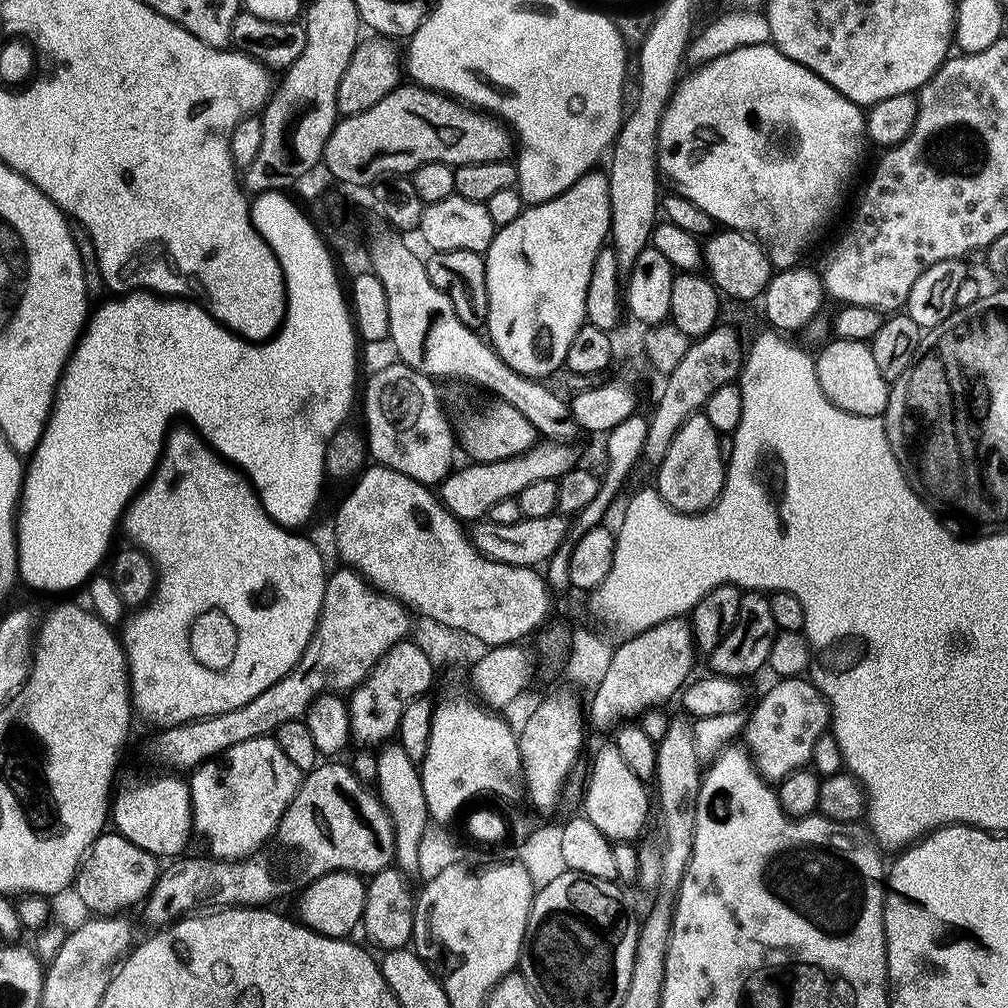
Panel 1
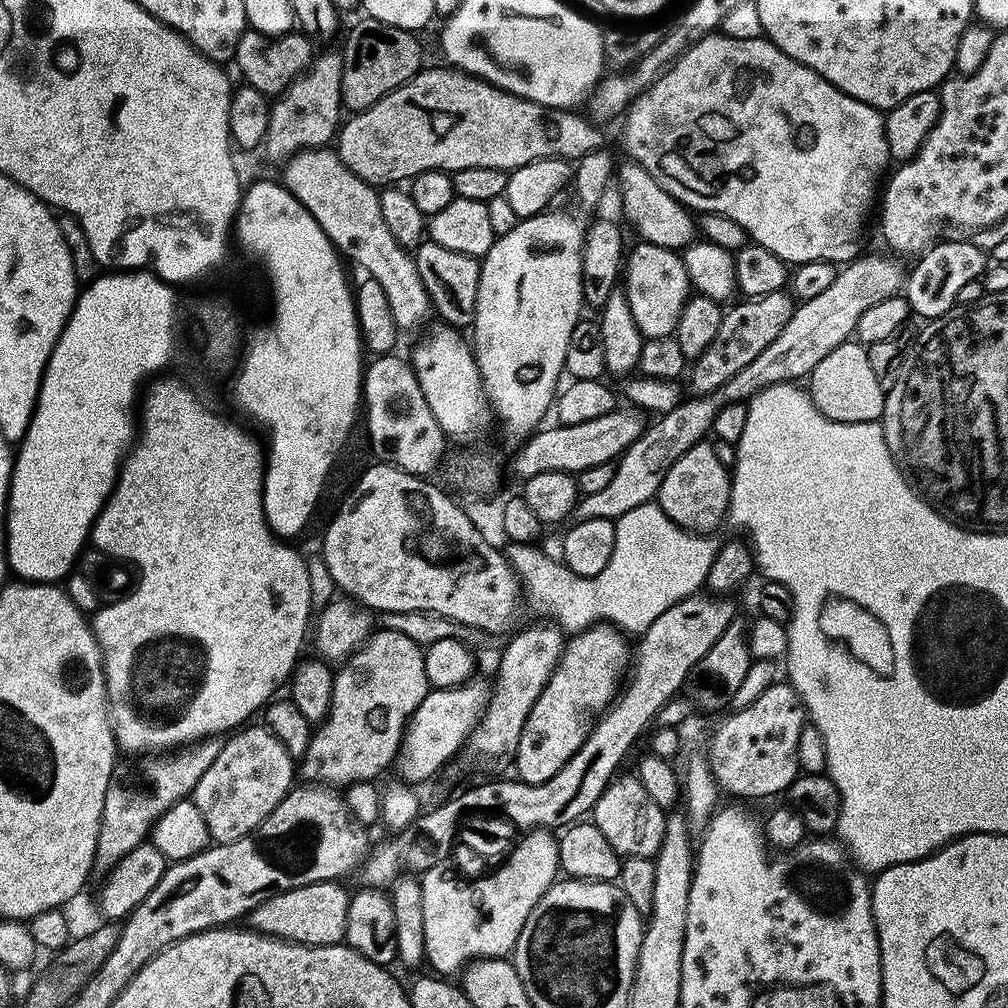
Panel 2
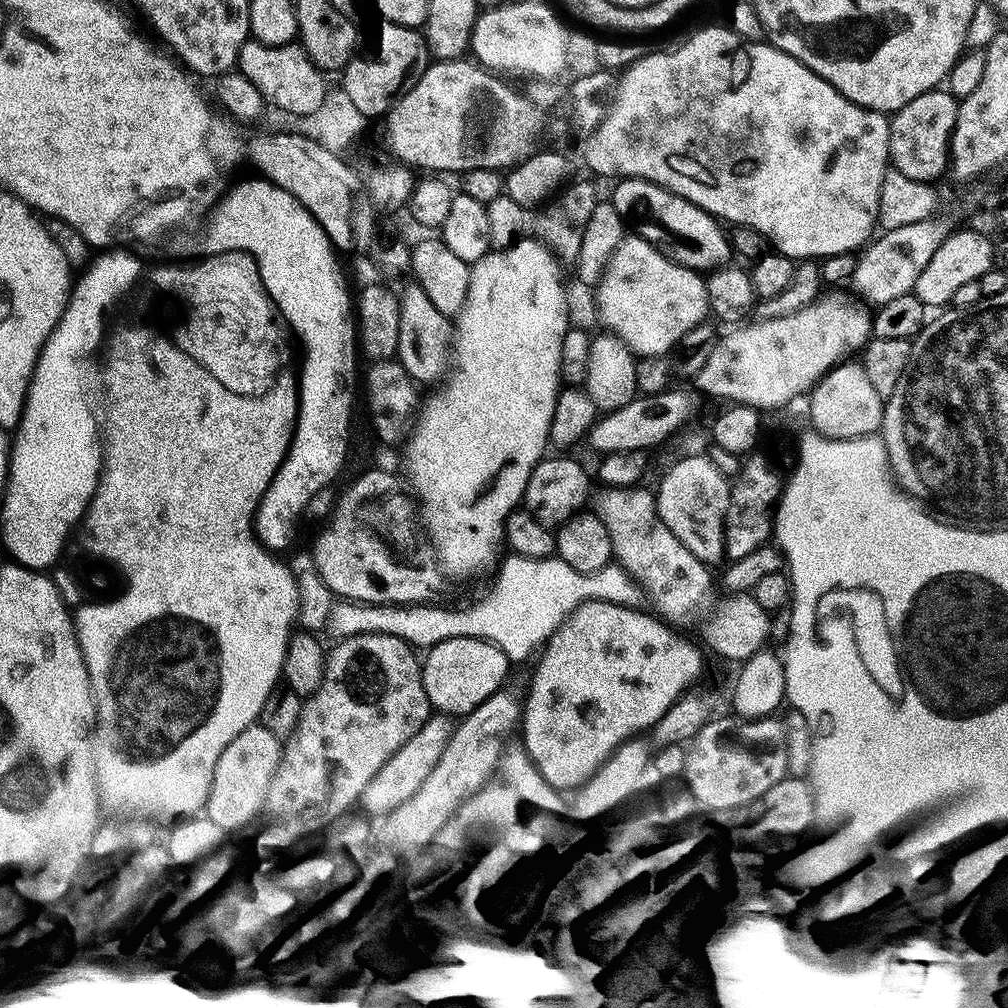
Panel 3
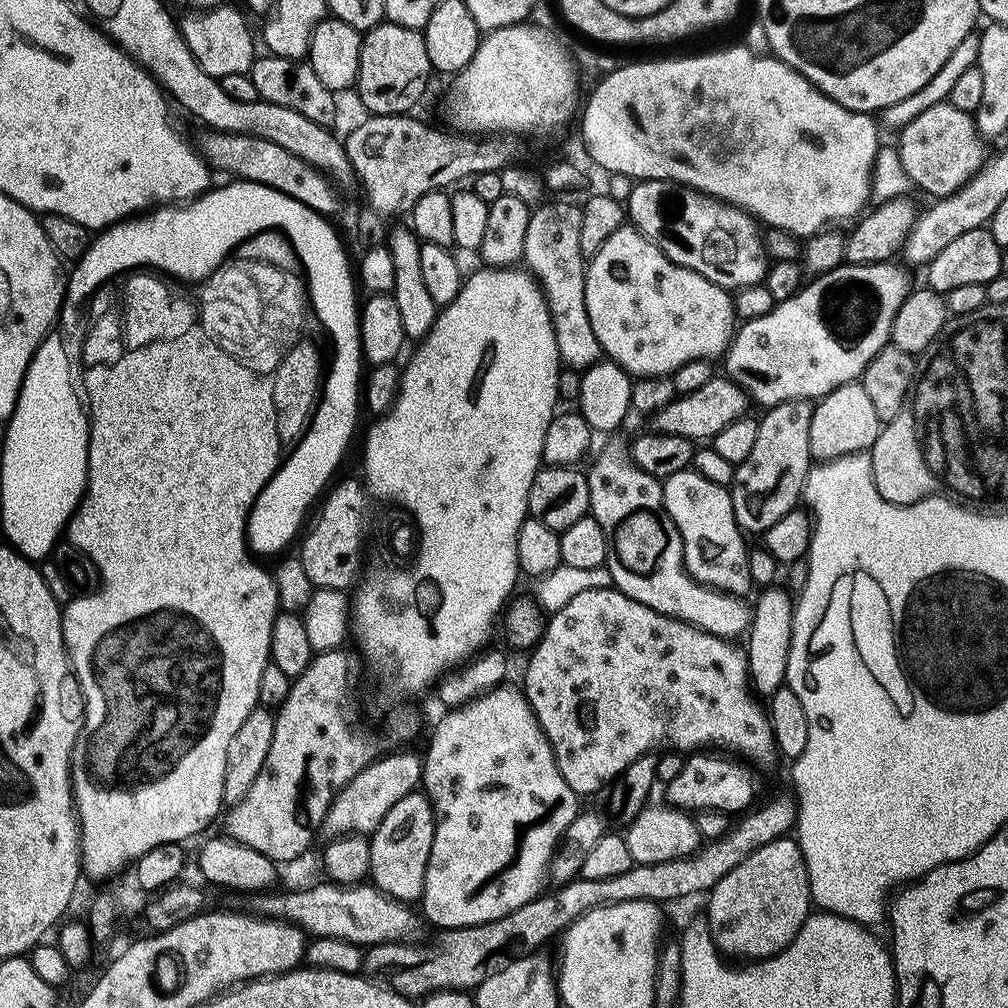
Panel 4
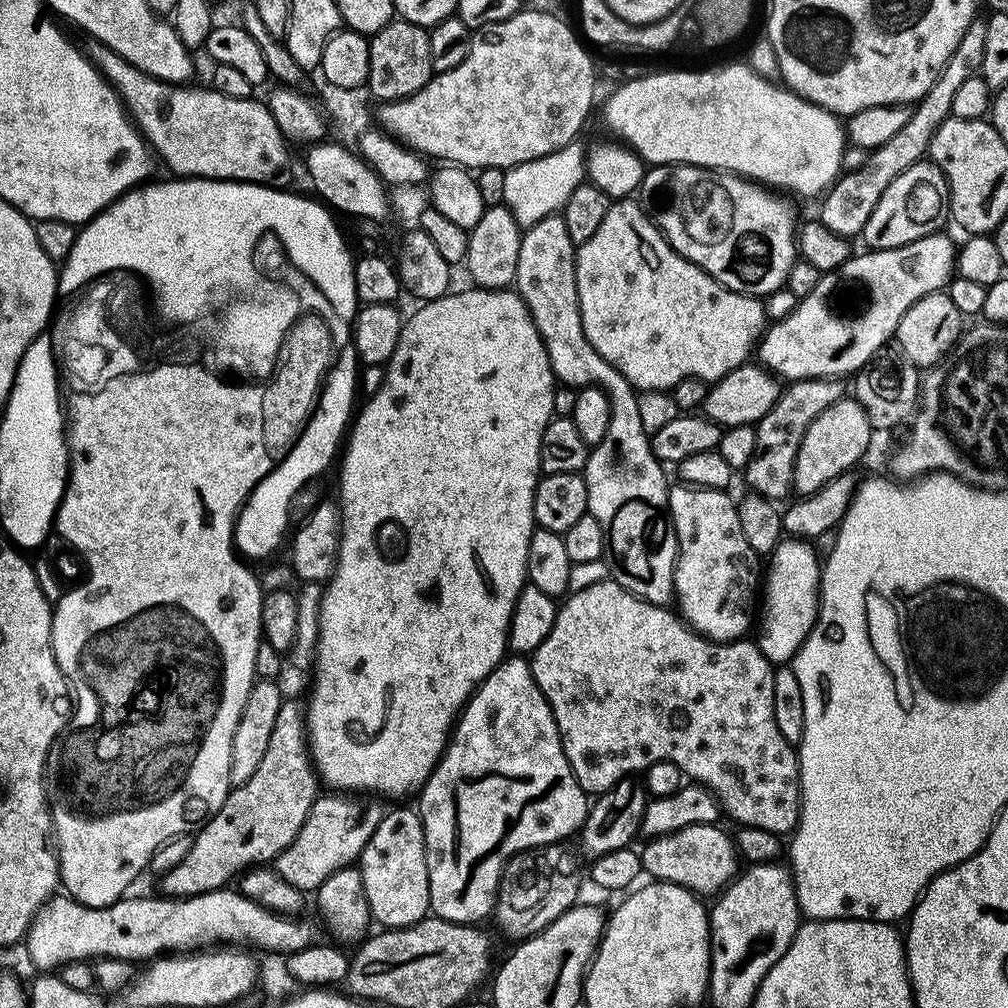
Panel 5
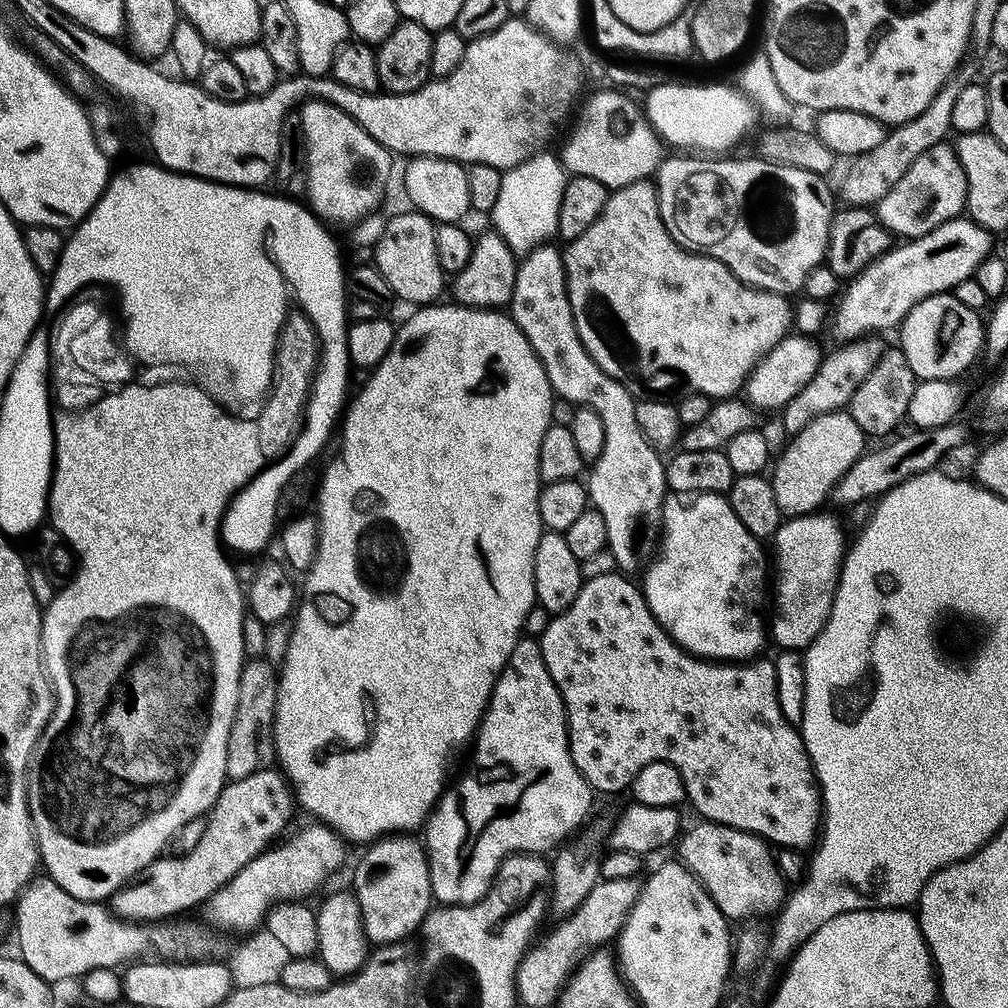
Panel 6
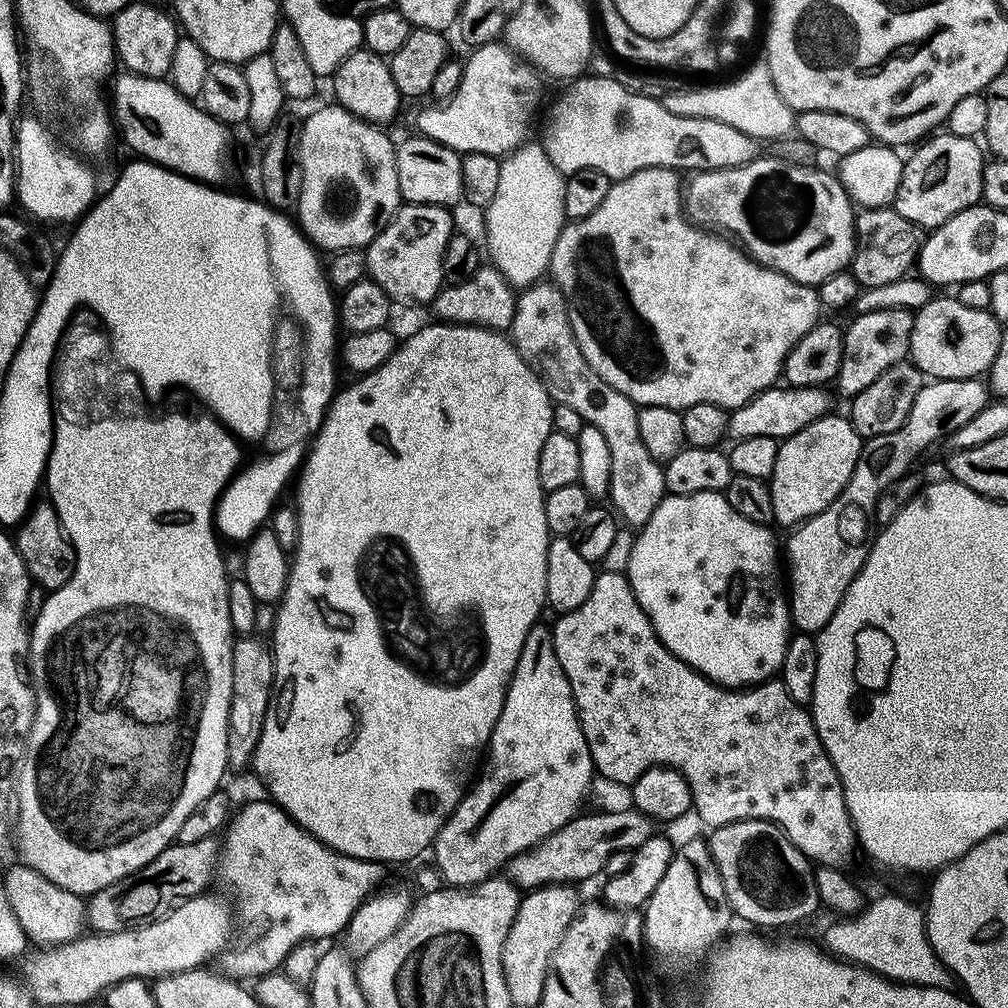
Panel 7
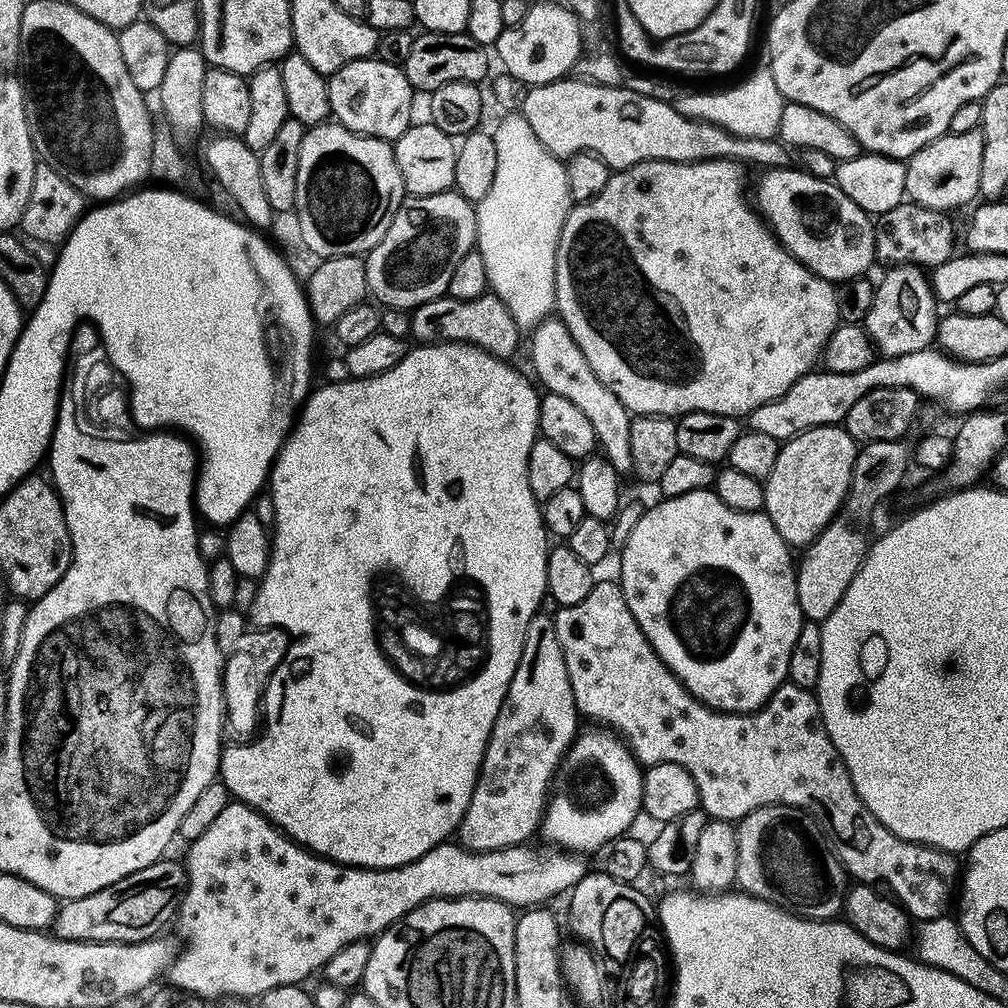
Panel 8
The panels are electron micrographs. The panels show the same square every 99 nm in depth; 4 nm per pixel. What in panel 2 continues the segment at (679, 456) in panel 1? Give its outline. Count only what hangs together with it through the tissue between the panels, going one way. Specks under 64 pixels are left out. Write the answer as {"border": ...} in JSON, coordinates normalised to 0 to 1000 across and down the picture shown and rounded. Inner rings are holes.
{"border":[[[695,438],[685,443],[665,463],[656,480],[653,499],[666,516],[680,528],[691,530],[709,529],[709,524],[719,519],[722,511],[722,495],[726,492],[726,474],[723,465],[712,458],[705,439]]]}

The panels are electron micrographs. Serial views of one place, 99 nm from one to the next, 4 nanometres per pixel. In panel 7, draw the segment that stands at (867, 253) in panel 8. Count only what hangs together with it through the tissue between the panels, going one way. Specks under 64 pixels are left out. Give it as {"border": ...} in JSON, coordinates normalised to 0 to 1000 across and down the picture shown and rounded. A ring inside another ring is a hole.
{"border":[[[754,153],[743,163],[731,167],[687,171],[682,177],[677,187],[678,213],[691,224],[721,232],[758,266],[780,272],[780,276],[793,282],[813,284],[844,263],[849,247],[847,201],[824,170],[797,167],[794,163],[781,163]]]}

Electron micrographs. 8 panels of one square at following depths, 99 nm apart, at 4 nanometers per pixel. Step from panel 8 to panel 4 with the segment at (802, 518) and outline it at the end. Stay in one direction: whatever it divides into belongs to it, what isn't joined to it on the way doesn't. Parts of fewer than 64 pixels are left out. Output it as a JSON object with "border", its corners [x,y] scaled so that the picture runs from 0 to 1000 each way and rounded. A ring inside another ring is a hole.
{"border":[[[846,379],[831,383],[813,394],[804,415],[804,446],[811,457],[832,456],[844,448],[861,448],[873,433],[875,418],[867,411],[867,402],[859,391],[856,380]]]}

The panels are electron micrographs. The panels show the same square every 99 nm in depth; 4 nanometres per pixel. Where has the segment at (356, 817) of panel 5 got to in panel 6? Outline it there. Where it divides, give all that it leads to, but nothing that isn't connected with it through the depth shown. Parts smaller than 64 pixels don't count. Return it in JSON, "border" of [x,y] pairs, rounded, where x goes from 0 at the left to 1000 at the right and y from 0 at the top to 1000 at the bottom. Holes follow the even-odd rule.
{"border":[[[306,815],[283,837],[275,836],[240,859],[224,879],[220,879],[204,895],[206,913],[226,925],[249,926],[263,916],[266,905],[273,897],[298,895],[313,885],[333,864],[341,853],[343,834],[332,821],[316,815]]]}

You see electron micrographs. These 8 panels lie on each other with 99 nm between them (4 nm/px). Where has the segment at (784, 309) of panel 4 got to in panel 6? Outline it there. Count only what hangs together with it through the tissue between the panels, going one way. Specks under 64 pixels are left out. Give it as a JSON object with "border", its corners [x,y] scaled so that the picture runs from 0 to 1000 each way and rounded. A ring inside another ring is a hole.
{"border":[[[959,216],[940,218],[917,234],[902,237],[894,242],[897,242],[894,246],[886,245],[870,258],[866,258],[863,264],[859,264],[859,268],[840,279],[832,295],[833,303],[829,306],[829,333],[833,339],[851,337],[858,331],[873,331],[876,330],[876,325],[888,326],[900,310],[920,294],[927,294],[930,290],[943,291],[950,284],[950,280],[965,277],[968,265],[986,250],[985,231],[979,230],[977,226]]]}

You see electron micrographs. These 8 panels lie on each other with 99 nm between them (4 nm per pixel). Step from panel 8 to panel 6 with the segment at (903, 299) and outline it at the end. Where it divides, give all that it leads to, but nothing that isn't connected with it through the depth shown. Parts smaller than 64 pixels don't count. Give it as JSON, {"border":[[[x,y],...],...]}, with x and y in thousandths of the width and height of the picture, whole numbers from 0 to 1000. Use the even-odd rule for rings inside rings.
{"border":[[[861,331],[851,337],[842,337],[833,346],[816,354],[808,375],[784,395],[784,399],[777,405],[778,425],[782,431],[789,431],[797,427],[808,415],[815,411],[832,409],[840,406],[843,395],[847,395],[847,387],[855,383],[859,371],[867,367],[867,363],[873,358],[873,353],[879,348],[879,341],[873,338],[874,334],[869,331]]]}

